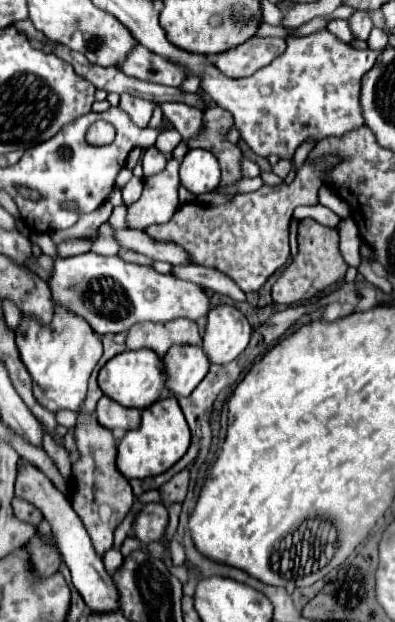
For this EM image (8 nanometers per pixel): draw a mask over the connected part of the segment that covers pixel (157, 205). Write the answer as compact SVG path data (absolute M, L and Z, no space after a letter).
M172 157L166 169L150 179L144 179L142 197L128 207L126 223L130 229L146 229L154 223L166 223L178 209L178 161Z

